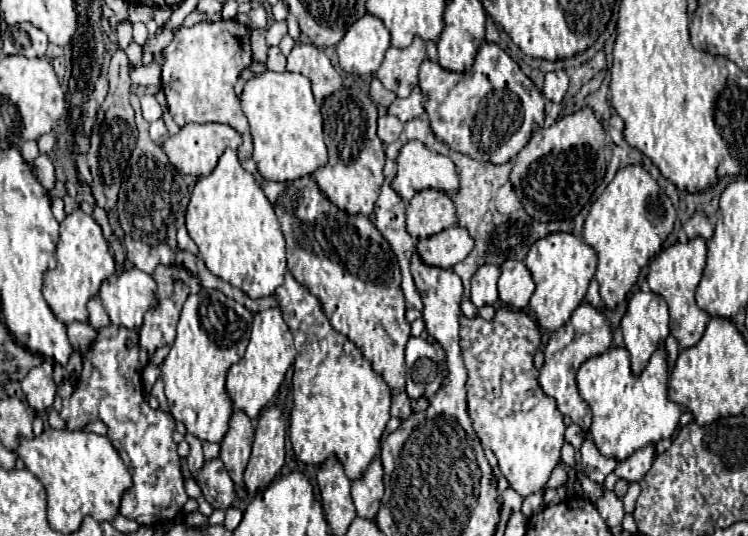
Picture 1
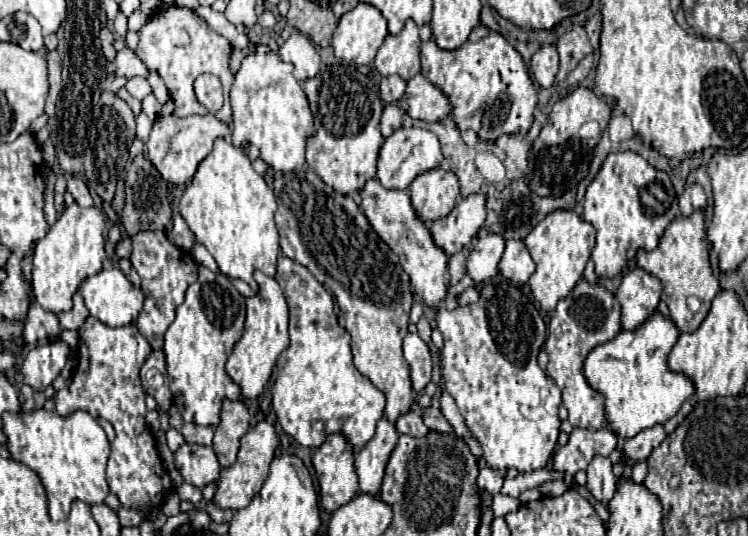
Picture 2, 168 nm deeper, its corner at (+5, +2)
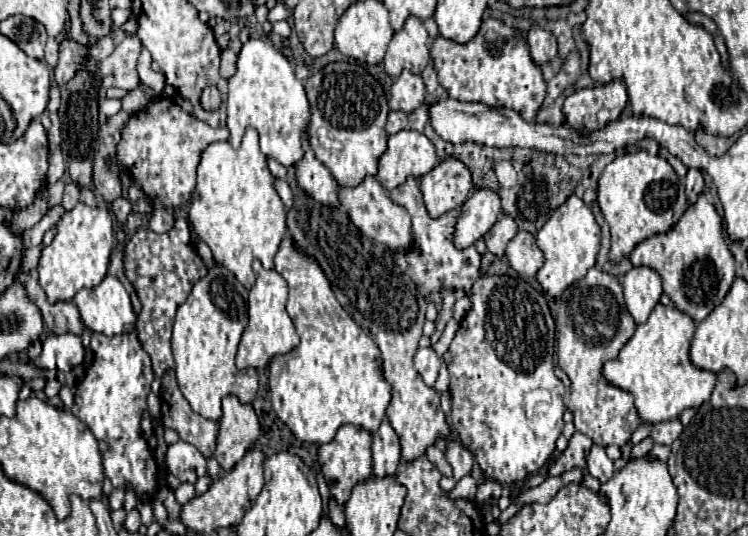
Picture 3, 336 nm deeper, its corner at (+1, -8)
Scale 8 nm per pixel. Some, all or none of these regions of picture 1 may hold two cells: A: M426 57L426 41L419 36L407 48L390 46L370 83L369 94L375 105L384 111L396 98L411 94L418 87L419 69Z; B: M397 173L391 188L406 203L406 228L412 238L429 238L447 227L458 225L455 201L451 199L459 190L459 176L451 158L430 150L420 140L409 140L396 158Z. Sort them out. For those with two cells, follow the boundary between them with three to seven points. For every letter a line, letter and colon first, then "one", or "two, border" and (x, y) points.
A: two, border (373, 76), (385, 86), (398, 96)
B: two, border (451, 195), (447, 191), (435, 187), (425, 187), (406, 203)

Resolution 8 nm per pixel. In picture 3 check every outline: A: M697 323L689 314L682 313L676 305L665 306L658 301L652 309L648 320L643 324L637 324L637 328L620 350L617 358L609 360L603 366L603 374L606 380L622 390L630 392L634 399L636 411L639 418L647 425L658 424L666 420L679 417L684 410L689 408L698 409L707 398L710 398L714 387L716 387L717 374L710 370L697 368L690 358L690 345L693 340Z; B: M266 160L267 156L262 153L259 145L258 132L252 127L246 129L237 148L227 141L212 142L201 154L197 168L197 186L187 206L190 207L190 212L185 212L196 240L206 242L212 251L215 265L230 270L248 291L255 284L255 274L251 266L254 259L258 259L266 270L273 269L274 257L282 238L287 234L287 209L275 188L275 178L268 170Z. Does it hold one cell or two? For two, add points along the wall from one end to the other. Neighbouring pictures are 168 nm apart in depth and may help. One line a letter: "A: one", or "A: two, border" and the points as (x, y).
A: one
B: one

